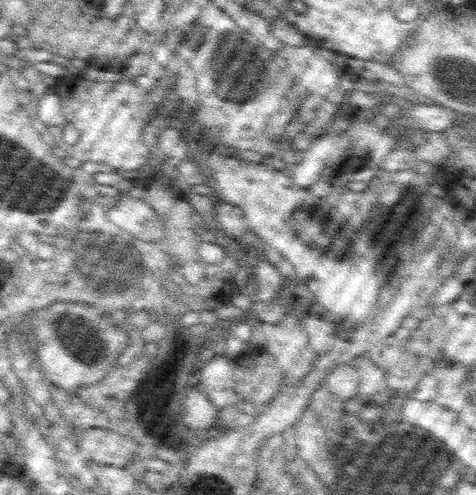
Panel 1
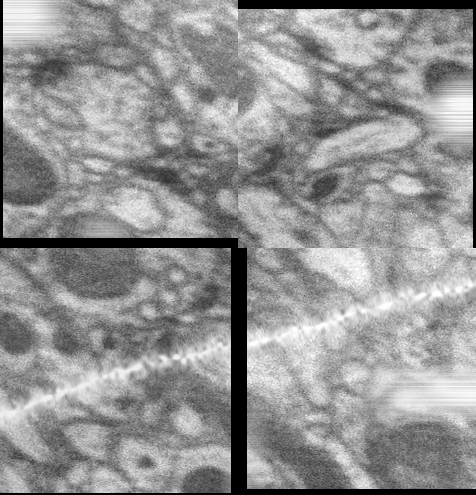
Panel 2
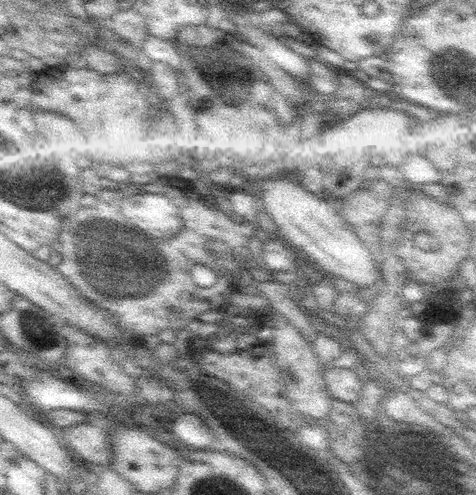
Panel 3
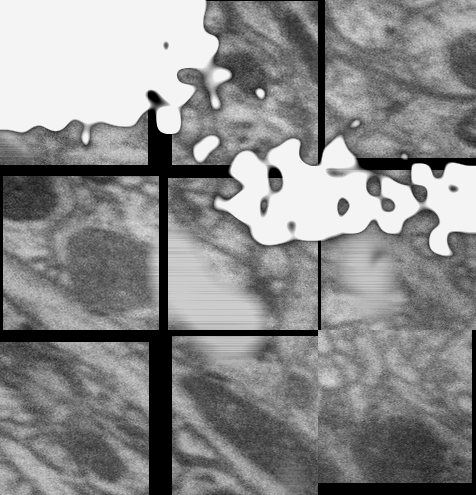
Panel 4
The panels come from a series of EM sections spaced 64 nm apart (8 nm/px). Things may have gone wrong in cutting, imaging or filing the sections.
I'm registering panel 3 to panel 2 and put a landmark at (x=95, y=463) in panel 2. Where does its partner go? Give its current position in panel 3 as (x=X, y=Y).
(x=103, y=467)

